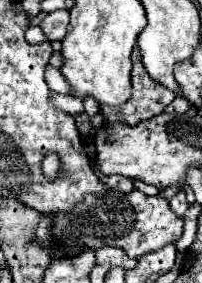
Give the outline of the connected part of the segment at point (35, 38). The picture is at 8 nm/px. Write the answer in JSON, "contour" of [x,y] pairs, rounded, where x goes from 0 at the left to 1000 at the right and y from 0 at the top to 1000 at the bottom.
{"contour":[[[193,92],[139,99],[124,113],[124,134],[144,155],[193,155],[233,145],[228,124]]]}

